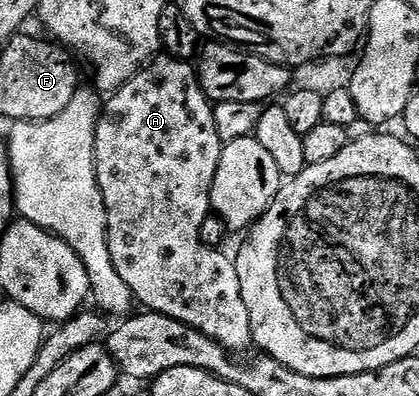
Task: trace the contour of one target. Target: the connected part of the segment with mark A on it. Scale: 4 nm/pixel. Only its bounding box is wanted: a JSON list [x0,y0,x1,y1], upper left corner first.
[95,56,252,352]

